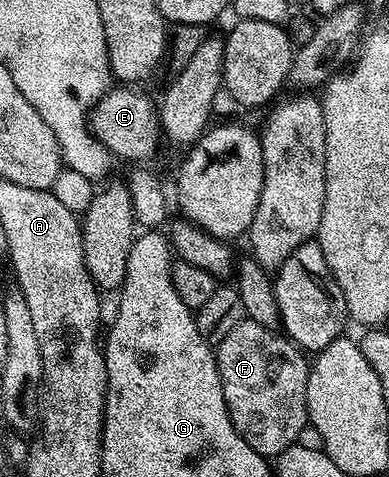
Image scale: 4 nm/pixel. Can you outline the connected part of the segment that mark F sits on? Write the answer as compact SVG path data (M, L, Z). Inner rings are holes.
M245 320L217 343L215 363L219 365L219 379L225 404L237 432L258 454L278 456L298 443L301 428L309 424L307 417L307 372L309 358L290 338L259 323Z

